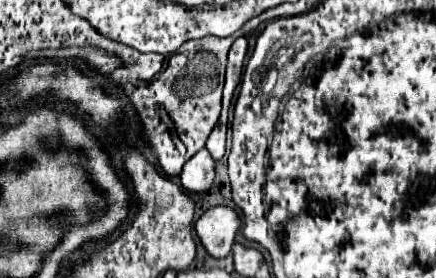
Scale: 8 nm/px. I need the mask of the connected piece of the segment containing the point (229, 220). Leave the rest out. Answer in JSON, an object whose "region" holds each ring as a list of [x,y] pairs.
{"region":[[[225,205],[207,209],[195,223],[197,235],[211,257],[229,255],[239,227],[241,227],[241,221],[237,213]]]}

